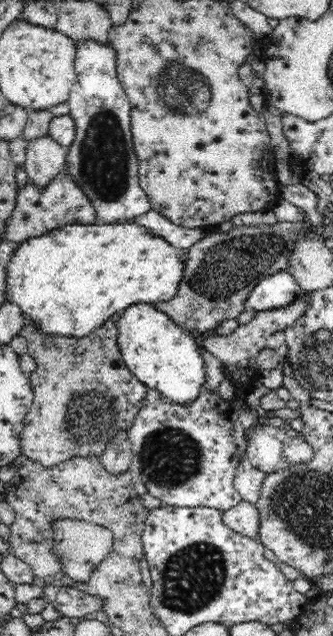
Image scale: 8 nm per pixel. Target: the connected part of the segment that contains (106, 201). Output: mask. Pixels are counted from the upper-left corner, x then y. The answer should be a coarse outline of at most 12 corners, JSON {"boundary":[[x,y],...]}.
{"boundary":[[77,43],[65,174],[97,222],[152,209],[107,44]]}

